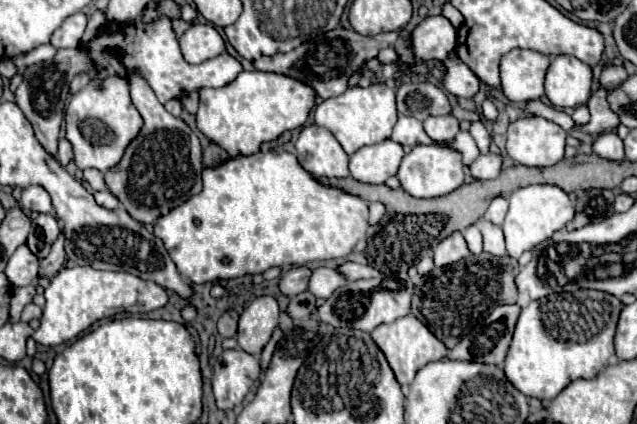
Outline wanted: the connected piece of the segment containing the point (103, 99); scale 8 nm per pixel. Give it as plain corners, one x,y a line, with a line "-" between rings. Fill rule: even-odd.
107,77
107,79
91,79
85,89
81,89
77,95
71,97
67,113
67,139
73,145
75,151
75,165
83,169
99,169
101,173
109,171
109,167
115,167
121,161
123,151
127,145
137,137
137,131
141,129
141,115
135,109
135,105
129,99
129,83
125,77
-
77,129
89,129
91,133
81,133
83,139
77,139
-
95,129
103,129
101,135
95,135

